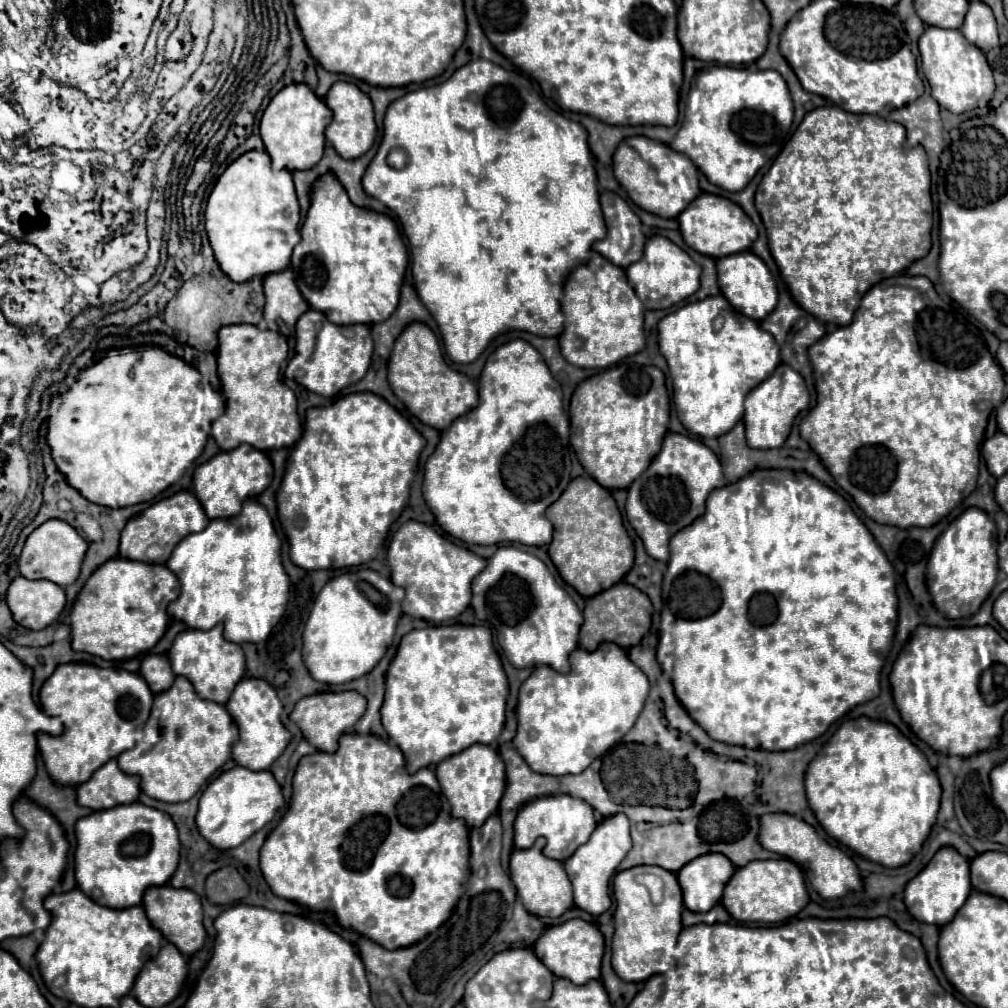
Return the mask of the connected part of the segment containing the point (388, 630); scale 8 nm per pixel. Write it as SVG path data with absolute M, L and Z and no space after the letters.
M369 568L359 572L347 572L329 580L319 592L303 630L303 662L309 674L325 684L345 684L371 672L375 664L383 658L387 646L393 642L395 626L401 618L403 596L403 588L397 588L395 584L391 584L391 580L383 578L379 572L373 572Z

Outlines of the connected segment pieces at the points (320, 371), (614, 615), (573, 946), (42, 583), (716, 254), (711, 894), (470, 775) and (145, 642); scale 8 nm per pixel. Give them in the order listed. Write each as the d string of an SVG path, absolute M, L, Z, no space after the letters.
M311 308L297 320L295 356L289 360L285 368L285 378L295 380L297 384L305 386L307 390L319 396L331 398L365 376L371 364L371 354L373 354L373 340L367 324L337 326L331 324L323 316L323 312Z
M619 582L619 584L611 586L609 590L603 590L597 596L589 598L585 604L583 616L585 616L585 624L579 634L581 648L593 652L603 640L615 642L621 648L631 648L631 646L639 644L641 638L649 632L653 604L643 592L639 592L637 588L631 588L631 584Z
M573 918L565 924L547 928L541 938L535 942L535 956L557 976L567 978L573 984L587 984L589 980L597 980L601 972L601 960L603 960L603 934L597 926Z
M17 576L7 590L7 604L17 624L43 630L55 622L65 608L65 592L55 582Z
M701 194L697 196L677 218L679 230L683 234L683 240L689 248L711 256L711 258L723 258L735 252L745 252L751 248L751 244L757 240L757 226L751 222L751 218L737 206L735 202L715 196L715 194Z
M707 854L691 860L677 872L683 890L683 904L691 912L709 912L719 904L735 866L723 854Z
M473 744L471 748L445 758L441 764L437 764L437 778L441 772L441 788L451 804L451 812L455 818L463 818L467 826L477 828L481 826L487 816L497 812L499 800L505 790L505 766L499 758L497 750L485 744Z
M125 558L107 560L85 582L71 610L73 650L103 660L131 660L151 650L167 630L167 604L177 600L181 584L163 564L147 564Z

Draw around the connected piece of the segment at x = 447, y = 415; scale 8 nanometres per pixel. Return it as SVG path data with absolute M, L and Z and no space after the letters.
M421 322L409 324L395 340L389 358L389 384L405 408L435 430L447 430L455 418L463 416L477 404L477 386L473 380L447 366L437 336Z

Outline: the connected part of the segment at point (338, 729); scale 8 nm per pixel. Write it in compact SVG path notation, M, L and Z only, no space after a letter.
M349 690L349 692L321 692L313 696L305 696L299 700L291 712L291 720L301 728L303 736L311 746L315 746L321 752L335 752L337 740L341 734L351 730L355 722L363 716L367 708L367 702L361 694Z

